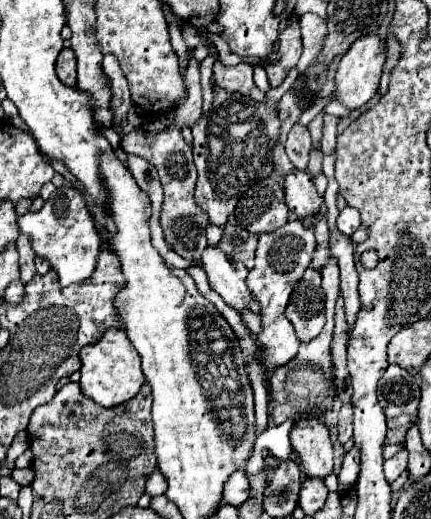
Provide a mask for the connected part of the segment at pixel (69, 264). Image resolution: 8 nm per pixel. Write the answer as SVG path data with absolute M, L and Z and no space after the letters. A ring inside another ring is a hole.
M72 186L58 188L44 202L44 208L40 212L28 212L24 216L18 216L18 226L20 232L30 236L34 252L46 258L50 262L50 268L58 272L62 286L84 282L94 272L100 254L100 234L80 190Z

